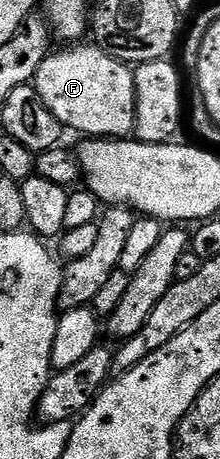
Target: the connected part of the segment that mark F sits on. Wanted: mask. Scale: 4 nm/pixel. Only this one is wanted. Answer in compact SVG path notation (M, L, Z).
M85 43L46 56L35 77L39 98L43 98L43 106L47 106L68 131L70 128L73 132L82 132L80 135L85 138L128 137L136 122L134 69L104 52L96 43Z

